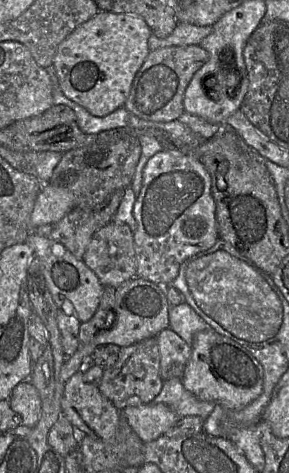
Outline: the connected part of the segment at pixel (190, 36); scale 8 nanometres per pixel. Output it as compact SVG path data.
M178 22L173 32L165 38L151 34L148 39L148 47L152 51L169 46L199 45L211 32L212 26Z

